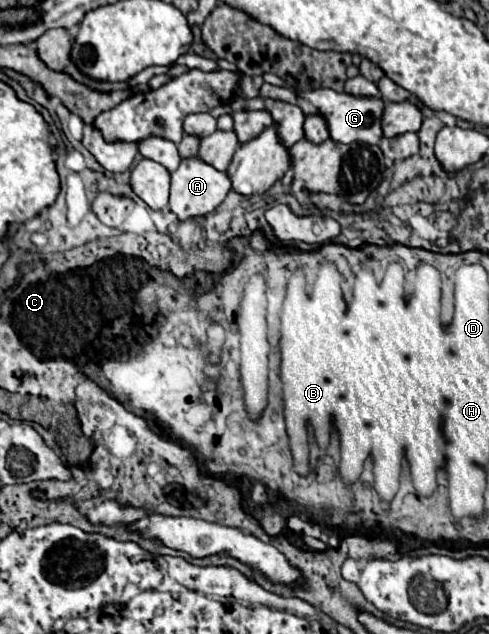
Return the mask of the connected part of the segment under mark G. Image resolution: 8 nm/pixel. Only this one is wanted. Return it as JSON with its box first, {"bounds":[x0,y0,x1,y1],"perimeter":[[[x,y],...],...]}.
{"bounds":[260,84,384,144],"perimeter":[[[264,84],[260,90],[262,96],[270,96],[276,100],[284,100],[290,104],[296,104],[304,110],[304,114],[324,114],[330,130],[330,138],[334,142],[350,144],[350,142],[362,142],[362,144],[378,144],[382,134],[382,114],[384,114],[384,100],[372,98],[372,96],[352,96],[346,92],[334,92],[334,90],[312,90],[312,92],[298,92],[294,94],[290,88],[276,88],[270,84]]]}

